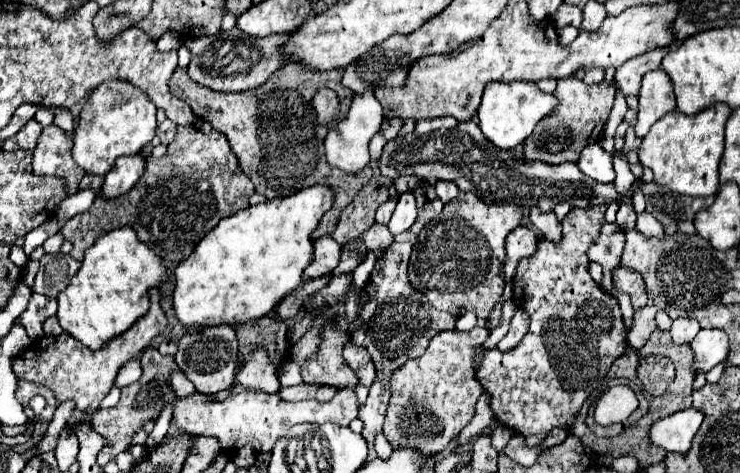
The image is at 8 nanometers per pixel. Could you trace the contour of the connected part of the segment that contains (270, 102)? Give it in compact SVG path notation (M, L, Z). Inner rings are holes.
M287 63L285 67L281 67L281 71L275 71L263 85L255 89L243 93L217 93L193 83L187 75L187 69L177 67L169 79L169 89L175 97L183 99L197 117L209 121L213 129L229 139L243 173L253 181L255 191L265 195L267 199L287 197L299 187L309 187L315 183L331 185L339 193L339 199L335 199L331 211L323 215L319 227L313 233L331 235L341 209L345 209L353 201L357 191L371 179L373 173L367 165L363 171L351 175L341 169L329 167L329 163L325 161L323 139L327 127L317 121L311 99L321 87L329 87L339 95L339 101L343 105L349 105L351 91L341 85L341 77L343 69L311 71L305 69L301 63Z

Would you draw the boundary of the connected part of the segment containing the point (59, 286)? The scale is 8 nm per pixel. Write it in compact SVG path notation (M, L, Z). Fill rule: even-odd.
M43 255L39 259L39 271L35 277L33 291L43 293L47 297L57 297L71 281L71 277L79 271L79 261L69 255Z

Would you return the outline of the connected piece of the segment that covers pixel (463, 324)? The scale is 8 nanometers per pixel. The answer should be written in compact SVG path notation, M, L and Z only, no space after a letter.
M467 311L465 315L461 315L461 317L457 319L457 329L459 329L459 331L471 331L475 325L477 325L477 317L475 317L473 311Z

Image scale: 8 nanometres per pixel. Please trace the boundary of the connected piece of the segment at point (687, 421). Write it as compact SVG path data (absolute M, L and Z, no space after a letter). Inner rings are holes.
M695 407L673 413L665 419L659 419L649 435L655 445L663 447L665 451L675 451L675 453L687 453L691 447L691 441L701 427L703 413Z

